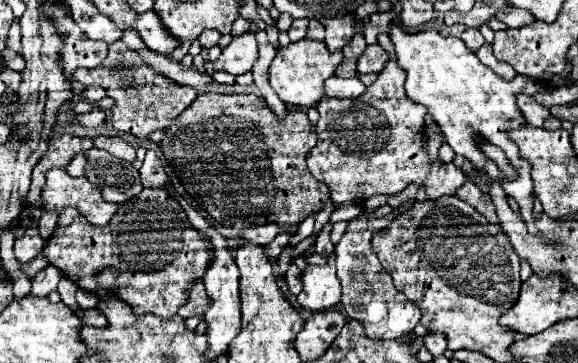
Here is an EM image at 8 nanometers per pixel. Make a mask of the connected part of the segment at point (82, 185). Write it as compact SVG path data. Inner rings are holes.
M51 168L41 192L41 204L49 212L61 214L65 208L75 208L95 226L105 226L119 204L105 202L97 186L91 186L87 178L73 178L63 168Z

